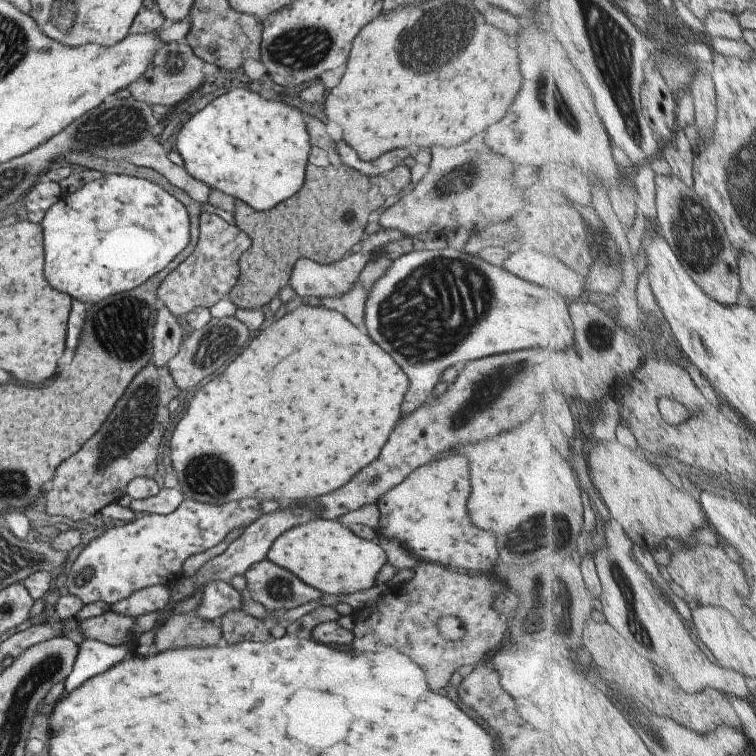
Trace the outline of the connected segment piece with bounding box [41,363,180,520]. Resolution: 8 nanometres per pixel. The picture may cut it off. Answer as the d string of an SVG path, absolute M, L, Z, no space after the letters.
M148 363L128 384L102 428L56 469L52 490L42 494L49 514L86 520L104 506L127 496L126 486L140 476L153 478L158 470L158 446L170 422L168 403L180 394L168 364L156 368Z

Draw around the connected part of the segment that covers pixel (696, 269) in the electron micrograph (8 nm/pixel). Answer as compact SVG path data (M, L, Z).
M674 174L656 175L656 192L658 220L663 234L692 273L694 281L717 302L738 305L742 291L740 252L733 246L720 216L699 196L696 188L690 188Z

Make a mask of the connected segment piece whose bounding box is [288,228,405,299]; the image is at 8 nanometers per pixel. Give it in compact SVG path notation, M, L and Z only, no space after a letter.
M394 228L384 229L377 234L370 235L370 240L362 243L363 246L360 248L360 252L356 252L356 254L346 254L339 261L328 265L320 264L308 258L301 258L298 260L298 264L295 264L288 282L298 296L312 296L318 297L319 299L328 297L340 298L342 294L350 292L350 288L354 288L360 271L367 262L375 260L379 254L382 253L382 246L384 246L384 244L388 244L388 242L394 240L400 240L400 238L404 236L404 232L400 232L400 230Z

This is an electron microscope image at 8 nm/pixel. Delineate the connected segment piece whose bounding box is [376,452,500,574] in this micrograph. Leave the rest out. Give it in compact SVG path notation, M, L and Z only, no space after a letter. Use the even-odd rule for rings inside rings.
M458 452L452 453L452 458L437 458L426 466L419 466L410 472L410 476L391 488L384 496L378 499L377 506L380 511L378 538L386 536L388 540L396 540L402 548L412 552L420 561L440 564L458 571L468 573L486 574L494 572L499 560L497 538L492 532L484 532L476 528L468 518L468 496L470 496L470 478L468 478L468 462L466 456Z

